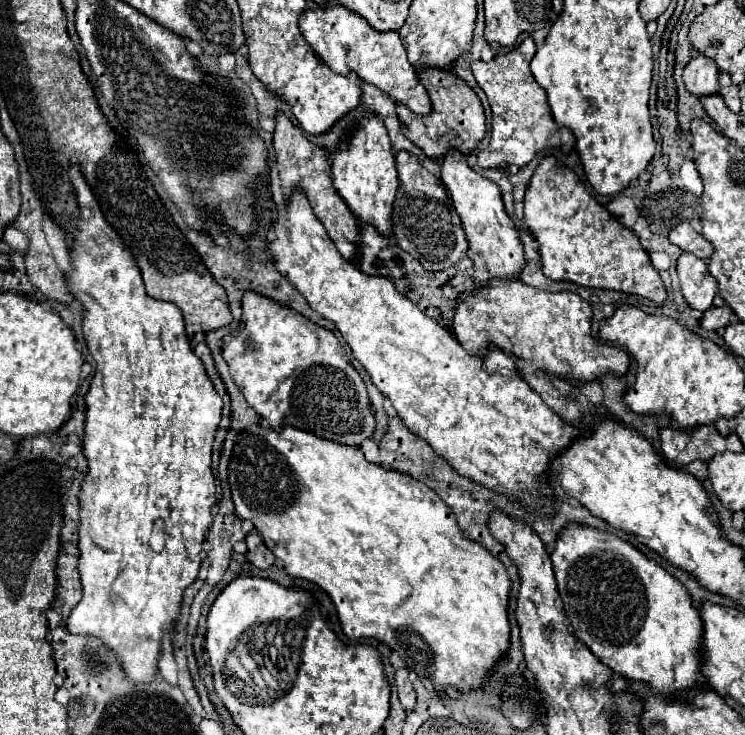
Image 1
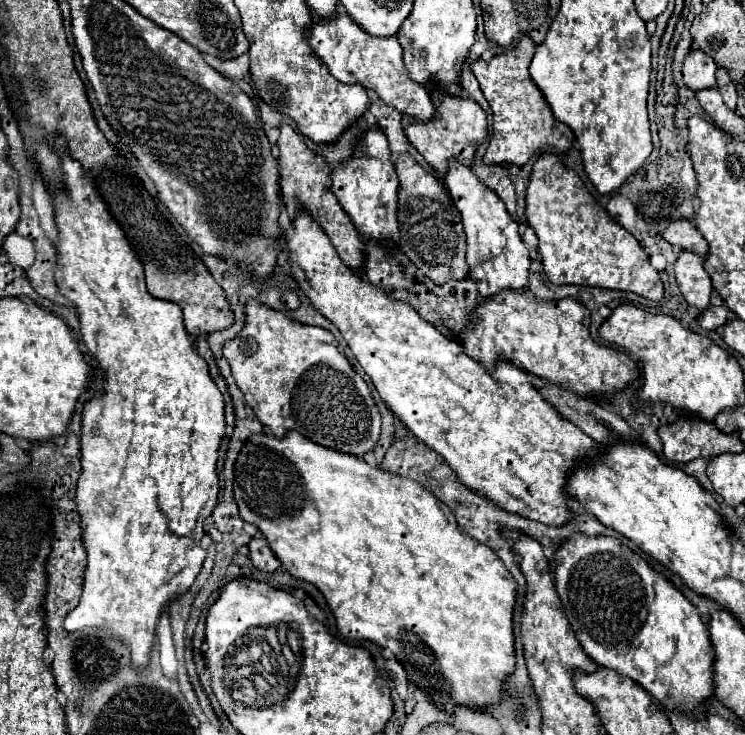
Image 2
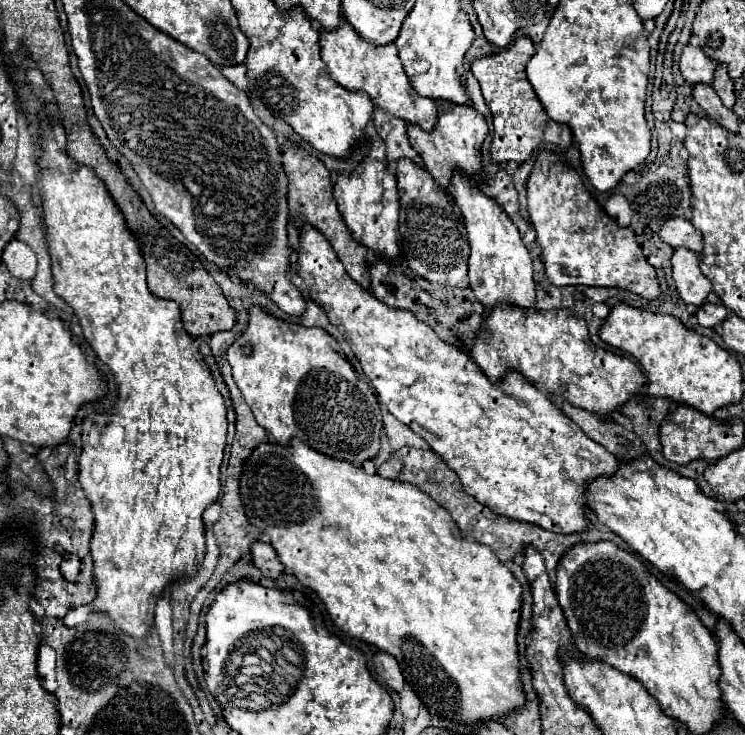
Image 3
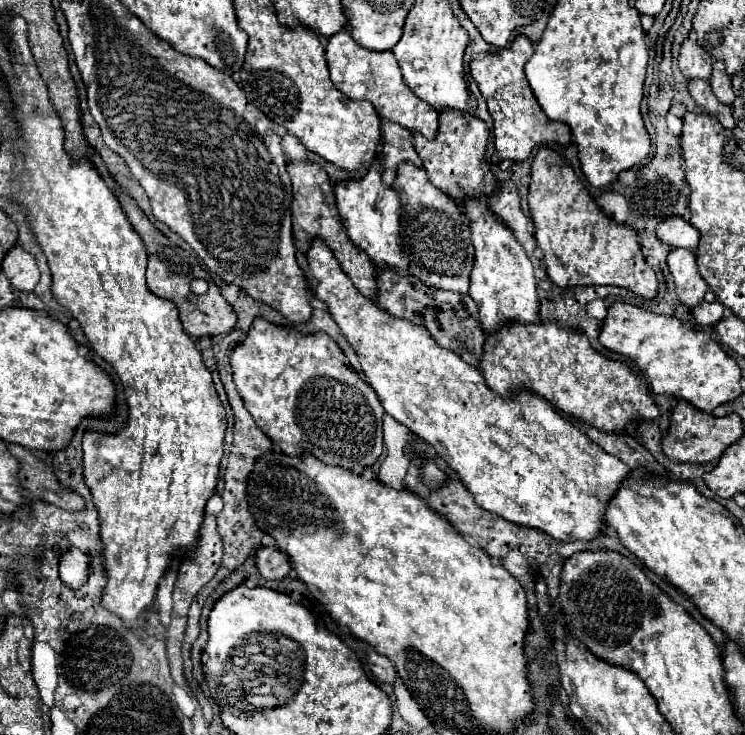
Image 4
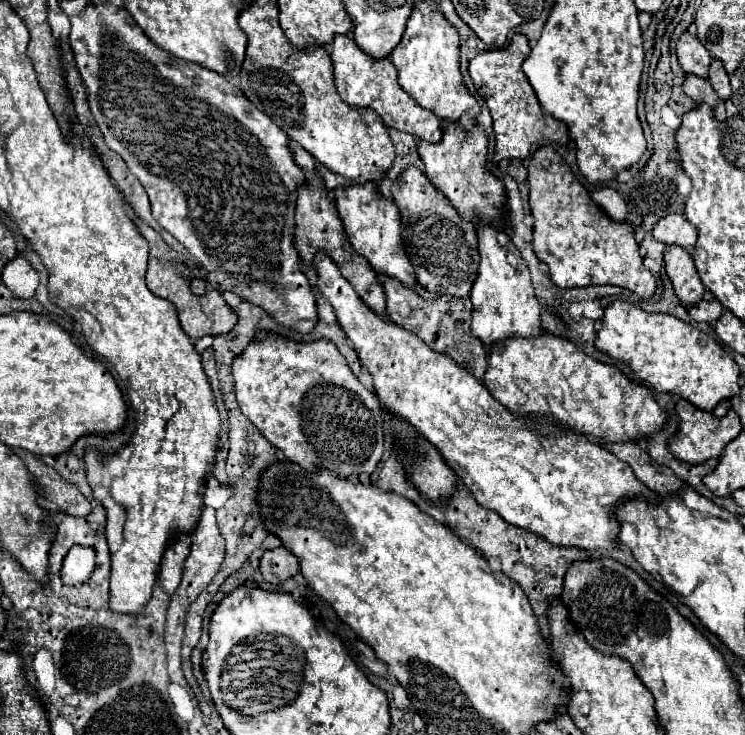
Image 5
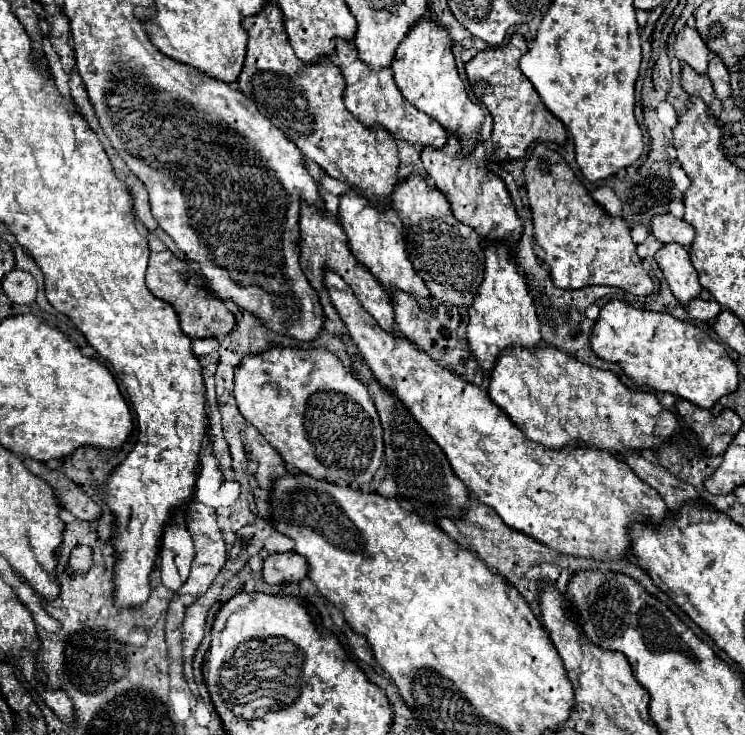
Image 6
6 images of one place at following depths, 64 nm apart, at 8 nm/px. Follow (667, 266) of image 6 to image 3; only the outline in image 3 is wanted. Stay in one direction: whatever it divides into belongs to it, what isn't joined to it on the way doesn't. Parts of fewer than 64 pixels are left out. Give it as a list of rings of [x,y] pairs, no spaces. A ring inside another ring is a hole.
[[[676,248],[672,254],[672,276],[676,290],[686,304],[702,306],[712,290],[710,280],[698,268],[698,254],[686,248]]]

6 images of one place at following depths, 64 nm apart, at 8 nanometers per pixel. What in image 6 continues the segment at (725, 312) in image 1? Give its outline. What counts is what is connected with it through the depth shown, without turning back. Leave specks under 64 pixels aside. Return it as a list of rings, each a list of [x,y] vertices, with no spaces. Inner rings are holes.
[[[690,300],[690,304],[686,306],[690,318],[694,320],[714,320],[720,314],[720,304],[716,300]]]

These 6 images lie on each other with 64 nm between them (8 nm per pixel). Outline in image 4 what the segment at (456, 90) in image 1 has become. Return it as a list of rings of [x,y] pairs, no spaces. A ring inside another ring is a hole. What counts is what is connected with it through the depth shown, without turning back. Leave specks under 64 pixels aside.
[[[442,110],[440,112],[440,128],[434,140],[426,140],[420,134],[412,136],[414,148],[424,162],[424,170],[428,172],[428,180],[438,186],[450,198],[464,202],[466,198],[482,198],[490,196],[498,190],[498,182],[492,176],[486,164],[486,144],[488,144],[488,128],[482,120],[472,114],[460,114],[458,110]]]

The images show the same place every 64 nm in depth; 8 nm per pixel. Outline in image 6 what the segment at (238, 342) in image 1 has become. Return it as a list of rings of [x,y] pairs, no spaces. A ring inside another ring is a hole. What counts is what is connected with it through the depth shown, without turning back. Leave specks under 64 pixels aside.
[[[270,348],[258,356],[246,356],[234,372],[234,398],[240,414],[266,438],[266,442],[300,472],[338,486],[368,484],[382,464],[384,442],[378,412],[366,386],[354,378],[328,350]]]

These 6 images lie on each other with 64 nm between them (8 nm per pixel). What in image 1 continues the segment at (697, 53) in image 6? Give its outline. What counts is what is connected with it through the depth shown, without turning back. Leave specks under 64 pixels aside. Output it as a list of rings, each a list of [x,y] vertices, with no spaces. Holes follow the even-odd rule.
[[[704,54],[692,56],[684,68],[684,84],[690,94],[706,96],[718,92],[718,66]]]

